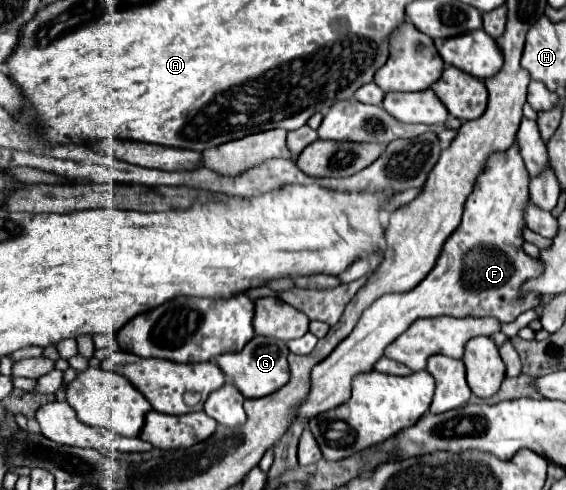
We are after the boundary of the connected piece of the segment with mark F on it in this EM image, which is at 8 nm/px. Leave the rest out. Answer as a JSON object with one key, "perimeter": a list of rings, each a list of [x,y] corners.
{"perimeter":[[[514,142],[514,146],[510,146],[508,150],[504,150],[504,154],[494,154],[490,160],[488,160],[488,166],[484,166],[484,172],[480,172],[480,178],[476,180],[476,186],[474,186],[474,190],[472,190],[472,194],[468,196],[468,200],[466,200],[466,204],[464,204],[464,214],[462,214],[462,220],[460,220],[460,226],[450,234],[450,238],[444,242],[444,246],[442,246],[442,252],[440,252],[440,256],[438,256],[438,260],[436,260],[436,266],[428,272],[428,276],[416,286],[416,288],[412,288],[410,292],[404,292],[404,294],[388,294],[388,296],[382,296],[382,298],[378,298],[364,314],[362,314],[362,318],[358,320],[358,324],[354,326],[354,330],[332,350],[332,354],[326,358],[326,360],[322,360],[314,370],[312,370],[312,390],[310,390],[310,394],[308,394],[308,398],[306,398],[306,402],[304,404],[300,404],[298,406],[298,410],[296,410],[296,418],[306,418],[306,420],[310,420],[310,418],[314,418],[316,414],[320,414],[320,412],[324,412],[324,410],[330,410],[330,408],[336,408],[336,406],[340,406],[342,402],[346,402],[348,398],[350,398],[350,382],[352,382],[352,378],[356,376],[356,374],[360,374],[360,372],[368,372],[368,370],[372,370],[374,368],[374,364],[378,362],[378,358],[384,354],[384,350],[386,350],[386,346],[392,342],[392,340],[396,340],[414,320],[418,320],[418,318],[436,318],[436,316],[458,316],[458,318],[462,318],[462,316],[492,316],[492,318],[496,318],[496,320],[500,320],[500,322],[514,322],[522,312],[526,312],[526,310],[530,310],[530,308],[536,308],[536,306],[540,306],[540,302],[542,302],[542,296],[540,294],[532,294],[532,292],[528,292],[528,294],[522,294],[522,284],[524,282],[528,282],[528,280],[532,280],[532,278],[536,278],[536,276],[540,276],[542,274],[542,262],[538,260],[538,258],[530,258],[524,250],[522,250],[522,244],[524,244],[524,238],[522,238],[522,230],[524,230],[524,226],[526,226],[526,222],[524,222],[524,206],[528,204],[528,200],[530,200],[530,194],[528,194],[528,182],[530,182],[530,178],[528,178],[528,170],[526,170],[526,166],[524,166],[524,160],[520,158],[520,148],[516,146],[516,142]]]}

